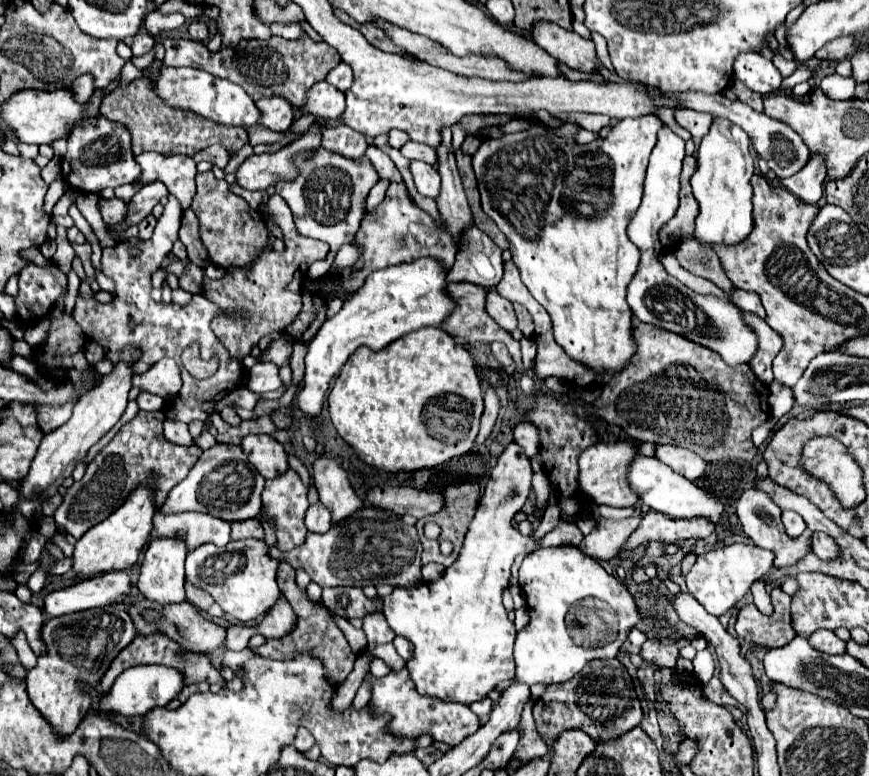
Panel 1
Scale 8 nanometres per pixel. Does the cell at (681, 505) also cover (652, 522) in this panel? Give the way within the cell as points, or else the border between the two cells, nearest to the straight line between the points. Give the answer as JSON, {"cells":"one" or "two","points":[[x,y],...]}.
{"cells":"two","points":[[651,510],[672,518],[690,520],[703,518],[715,526]]}

